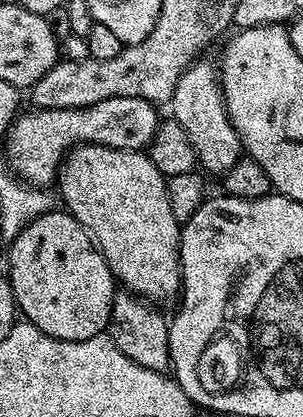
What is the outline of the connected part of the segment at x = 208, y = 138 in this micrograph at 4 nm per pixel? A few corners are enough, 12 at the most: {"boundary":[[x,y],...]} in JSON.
{"boundary":[[218,67],[179,76],[171,118],[198,167],[226,174],[243,157]]}

